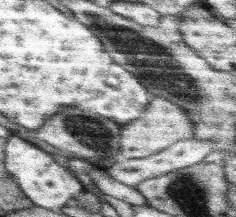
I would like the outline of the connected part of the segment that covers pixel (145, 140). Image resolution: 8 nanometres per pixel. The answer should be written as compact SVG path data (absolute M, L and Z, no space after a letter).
M155 96L145 107L145 115L141 115L141 119L119 125L119 131L121 131L120 151L125 155L123 158L127 160L153 155L180 139L187 139L194 135L193 121L187 117L187 111L168 99Z

